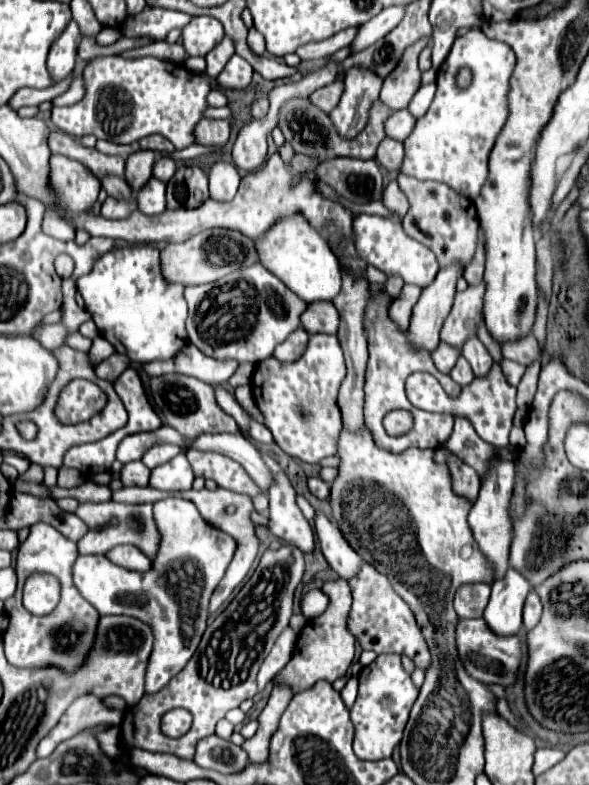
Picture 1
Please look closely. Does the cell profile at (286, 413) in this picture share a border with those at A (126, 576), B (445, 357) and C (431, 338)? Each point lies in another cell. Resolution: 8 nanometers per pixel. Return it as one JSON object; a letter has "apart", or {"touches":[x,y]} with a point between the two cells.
{"A":"apart","B":"apart","C":"apart"}

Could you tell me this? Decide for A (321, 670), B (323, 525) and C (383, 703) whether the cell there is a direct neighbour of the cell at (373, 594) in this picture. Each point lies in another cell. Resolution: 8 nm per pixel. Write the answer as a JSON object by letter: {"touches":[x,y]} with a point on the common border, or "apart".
{"A":{"touches":[349,612]},"B":{"touches":[357,572]},"C":{"touches":[389,652]}}

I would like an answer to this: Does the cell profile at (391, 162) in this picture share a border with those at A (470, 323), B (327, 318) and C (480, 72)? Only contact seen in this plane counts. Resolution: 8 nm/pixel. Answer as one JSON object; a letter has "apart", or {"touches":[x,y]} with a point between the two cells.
{"A":"apart","B":"apart","C":{"touches":[403,157]}}

